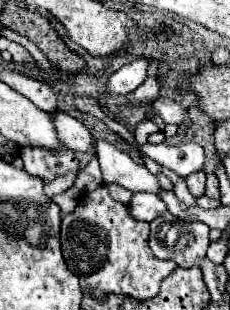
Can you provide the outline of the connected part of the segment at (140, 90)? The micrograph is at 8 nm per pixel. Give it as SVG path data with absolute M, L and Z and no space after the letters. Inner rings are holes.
M158 60L149 62L147 79L135 91L126 95L127 102L139 104L144 100L154 101L160 92L160 85L157 80Z

